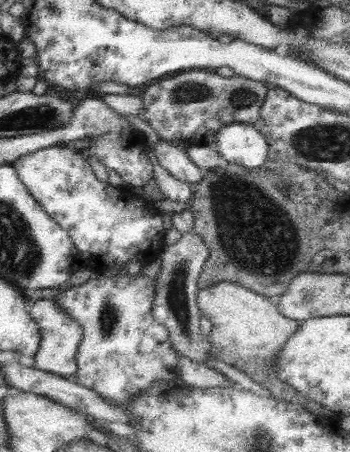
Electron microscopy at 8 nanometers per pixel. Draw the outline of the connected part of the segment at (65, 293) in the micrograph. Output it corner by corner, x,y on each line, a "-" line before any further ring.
117,273
109,279
95,275
79,287
59,291
53,301
83,329
83,339
75,353
77,373
71,377
77,385
99,393
109,403
123,405
153,383
177,377
177,353
169,343
167,327
153,319
153,297
153,281
141,277
141,273

